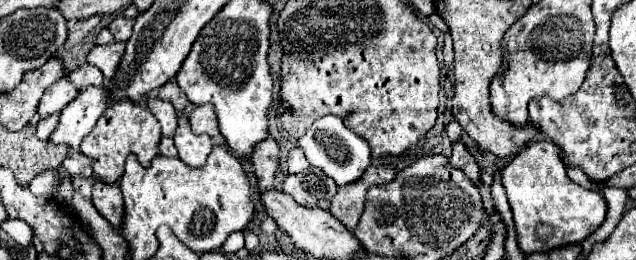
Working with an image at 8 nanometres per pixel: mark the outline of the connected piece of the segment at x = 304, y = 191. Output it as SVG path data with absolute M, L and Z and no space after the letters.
M308 168L300 174L288 176L282 190L302 206L318 206L322 210L328 210L338 186L318 168Z

